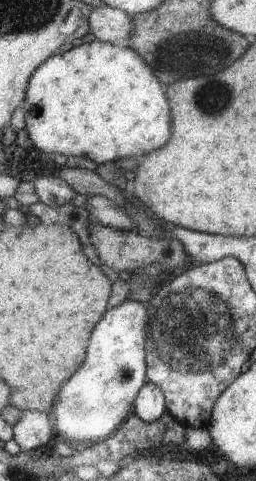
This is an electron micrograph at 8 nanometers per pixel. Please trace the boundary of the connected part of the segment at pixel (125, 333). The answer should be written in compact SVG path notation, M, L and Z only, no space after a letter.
M126 299L108 309L92 332L82 367L60 387L53 414L59 434L78 443L106 439L116 432L133 412L136 394L147 380L147 324L150 313L146 303Z

